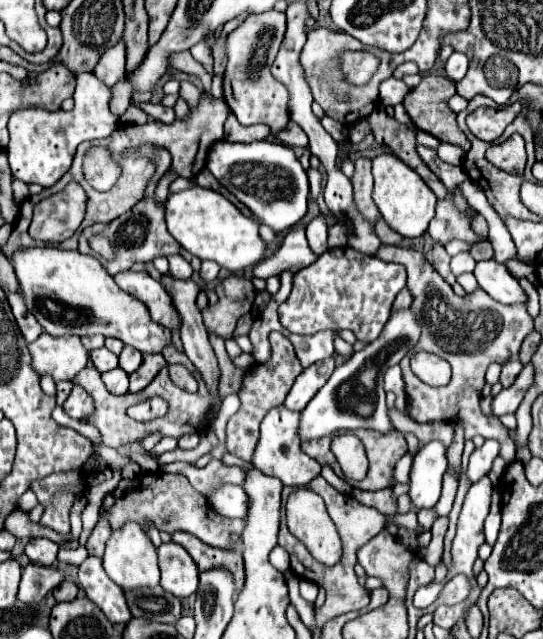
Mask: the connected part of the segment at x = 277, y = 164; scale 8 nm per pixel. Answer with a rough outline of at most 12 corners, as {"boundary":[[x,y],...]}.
{"boundary":[[214,142],[206,168],[276,234],[308,210],[290,146]]}

